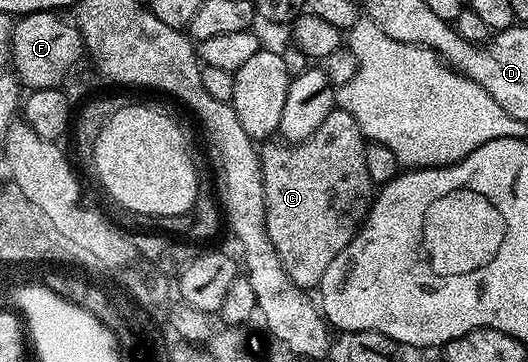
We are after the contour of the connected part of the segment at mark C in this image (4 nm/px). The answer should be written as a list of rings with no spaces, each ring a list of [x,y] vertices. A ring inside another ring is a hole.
[[[336,109],[324,117],[324,125],[320,125],[320,129],[316,129],[316,133],[303,143],[287,145],[282,141],[274,142],[267,142],[260,151],[268,237],[272,237],[280,265],[284,265],[294,284],[303,289],[317,288],[336,253],[358,236],[376,194],[376,184],[368,177],[368,161],[364,157],[368,140],[360,125],[356,125],[356,117],[352,117],[352,113]]]

